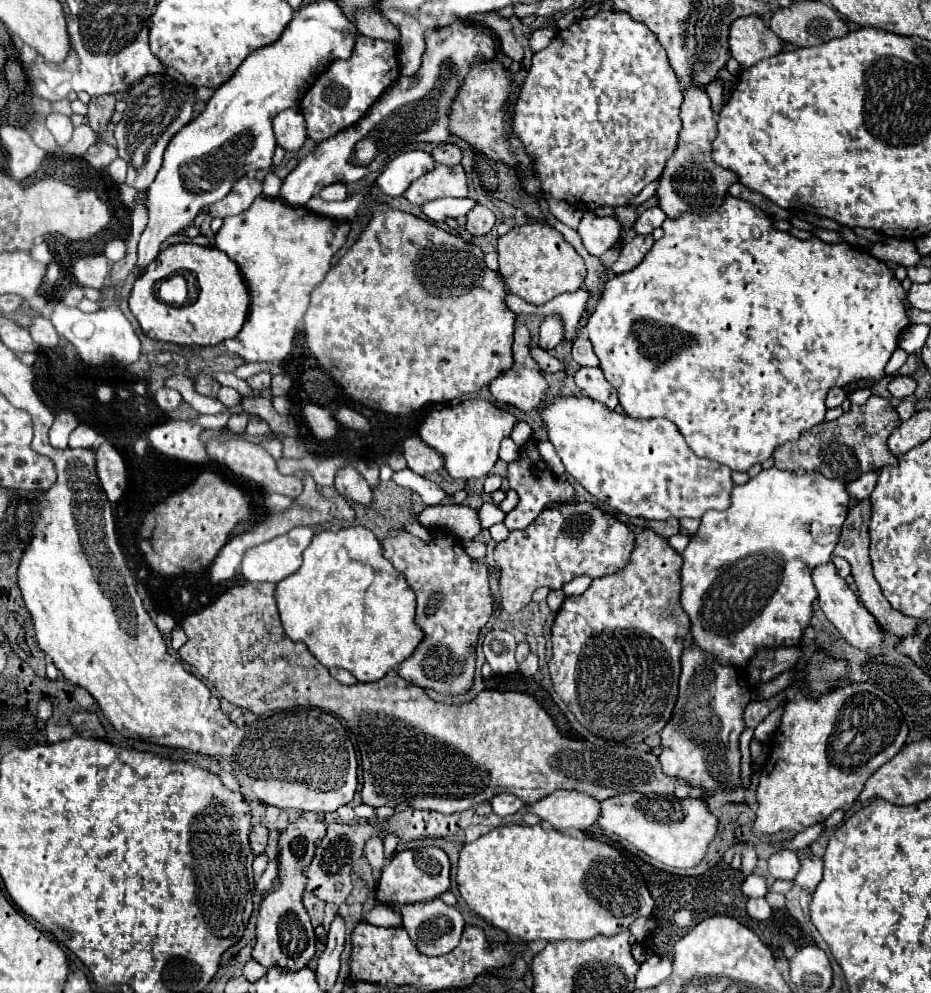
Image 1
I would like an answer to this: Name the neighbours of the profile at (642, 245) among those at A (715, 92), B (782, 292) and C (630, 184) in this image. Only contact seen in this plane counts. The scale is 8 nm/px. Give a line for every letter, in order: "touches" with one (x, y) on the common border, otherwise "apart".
A: apart
B: touches (636, 265)
C: apart

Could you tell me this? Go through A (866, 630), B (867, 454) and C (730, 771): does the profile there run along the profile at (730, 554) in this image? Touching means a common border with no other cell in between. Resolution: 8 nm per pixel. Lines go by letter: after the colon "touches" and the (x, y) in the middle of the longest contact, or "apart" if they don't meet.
A: touches (812, 577)
B: touches (810, 470)
C: touches (714, 657)

